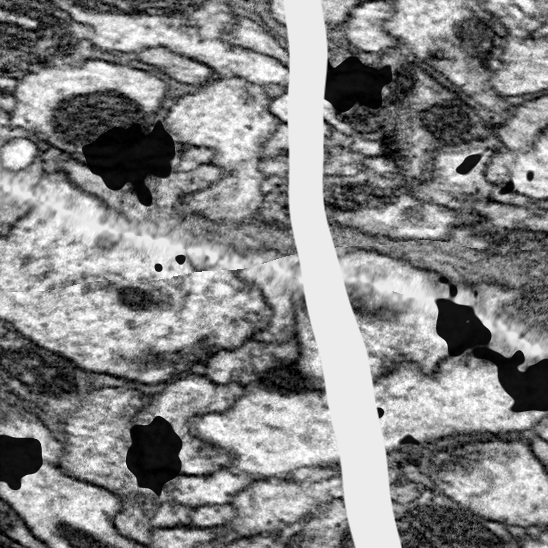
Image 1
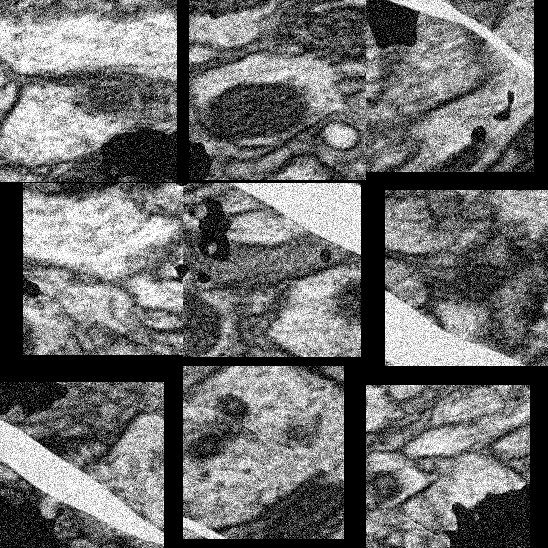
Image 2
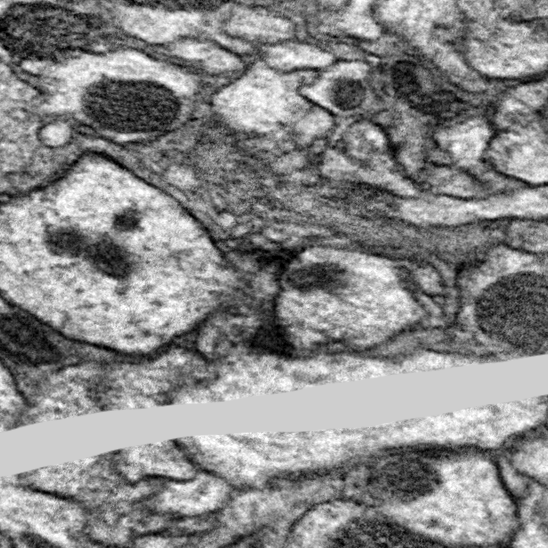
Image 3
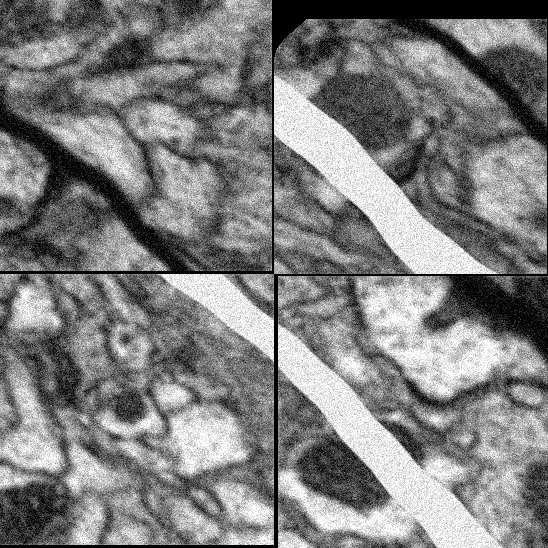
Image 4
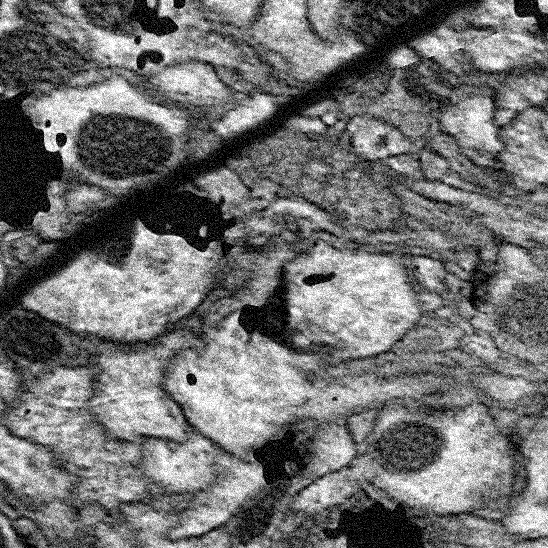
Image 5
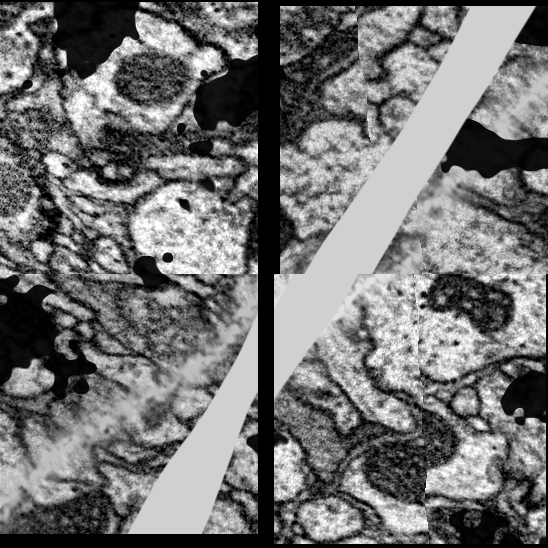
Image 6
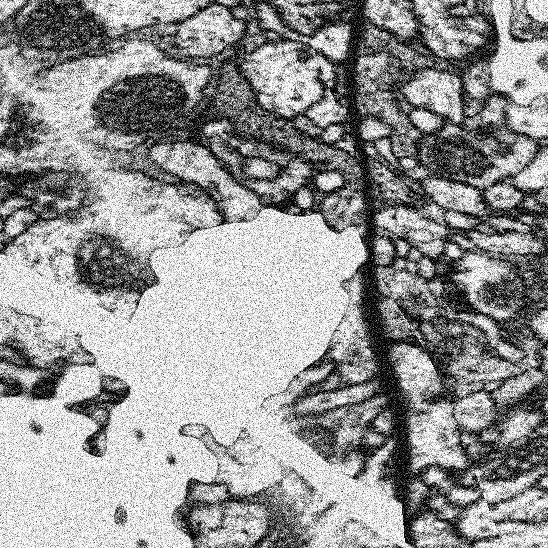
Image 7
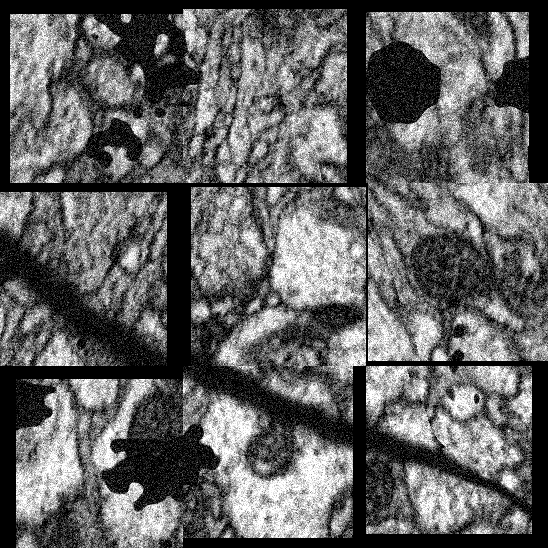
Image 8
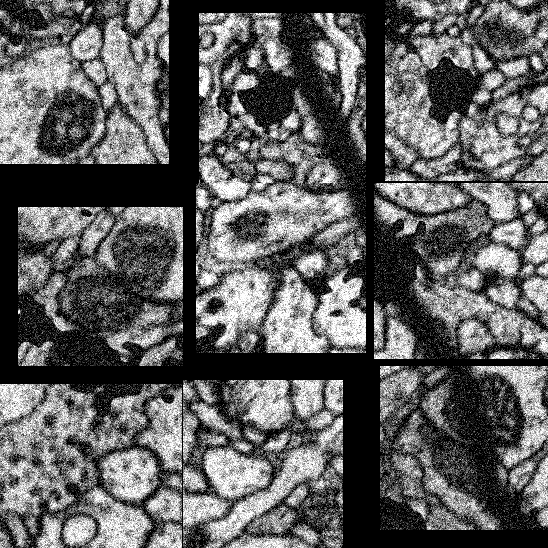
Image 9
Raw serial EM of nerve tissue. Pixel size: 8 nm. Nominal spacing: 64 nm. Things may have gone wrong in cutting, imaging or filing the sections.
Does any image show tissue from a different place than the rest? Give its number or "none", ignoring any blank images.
9

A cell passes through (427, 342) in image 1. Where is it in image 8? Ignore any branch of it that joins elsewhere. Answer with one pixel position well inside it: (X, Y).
(320, 265)

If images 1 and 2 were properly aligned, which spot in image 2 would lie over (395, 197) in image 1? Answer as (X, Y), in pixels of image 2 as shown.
(525, 356)

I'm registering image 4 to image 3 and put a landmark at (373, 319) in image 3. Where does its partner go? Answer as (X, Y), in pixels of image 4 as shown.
(509, 159)

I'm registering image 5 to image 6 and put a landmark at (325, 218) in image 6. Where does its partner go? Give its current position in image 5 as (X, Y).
(220, 331)

